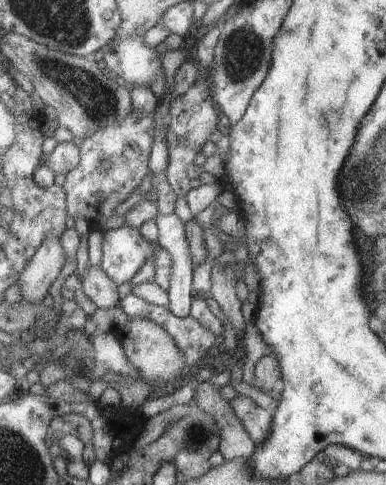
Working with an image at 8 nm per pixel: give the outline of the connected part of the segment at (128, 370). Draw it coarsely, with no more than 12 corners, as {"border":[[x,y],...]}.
{"border":[[118,331],[91,336],[95,361],[126,378],[136,376]]}

